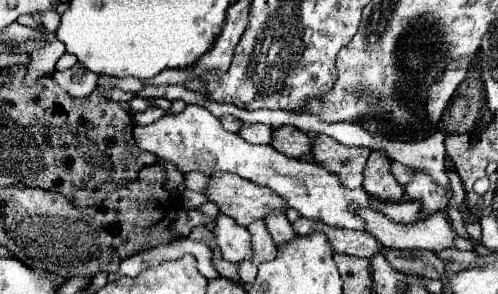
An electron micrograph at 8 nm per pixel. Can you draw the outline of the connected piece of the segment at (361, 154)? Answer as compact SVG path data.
M317 134L311 142L311 154L315 162L335 174L349 190L361 186L363 168L371 154L369 148L345 148L325 134Z

